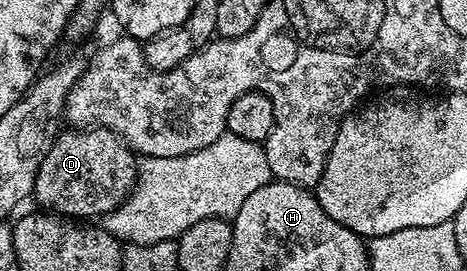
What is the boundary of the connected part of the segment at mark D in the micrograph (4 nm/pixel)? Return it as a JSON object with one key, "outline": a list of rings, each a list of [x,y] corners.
{"outline":[[[107,127],[66,129],[40,162],[32,199],[47,212],[86,221],[91,218],[89,215],[104,217],[115,211],[134,190],[137,177],[135,152],[116,133]]]}

